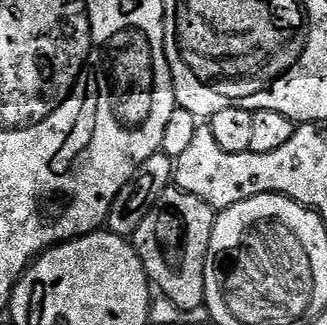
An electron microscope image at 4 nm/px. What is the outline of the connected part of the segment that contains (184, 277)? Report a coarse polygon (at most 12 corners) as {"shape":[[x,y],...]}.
{"shape":[[170,187],[134,248],[159,296],[204,305],[217,210]]}

